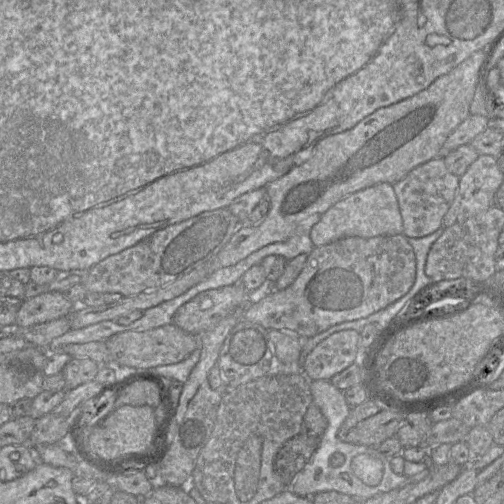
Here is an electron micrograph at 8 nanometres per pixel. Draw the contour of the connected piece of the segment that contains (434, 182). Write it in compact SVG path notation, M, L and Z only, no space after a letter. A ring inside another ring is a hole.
M435 157L411 170L404 178L393 185L399 210L403 220L403 233L407 238L421 238L434 233L443 222L459 186L459 176L452 174L445 166L443 157Z

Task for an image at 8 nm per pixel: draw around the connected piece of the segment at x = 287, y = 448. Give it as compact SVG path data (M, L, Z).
M299 433L278 450L274 459L274 470L287 488L290 488L295 476L312 458L320 444L320 438Z

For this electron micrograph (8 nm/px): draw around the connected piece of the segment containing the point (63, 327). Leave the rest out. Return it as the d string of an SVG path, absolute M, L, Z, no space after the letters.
M67 316L36 324L29 327L14 327L14 333L23 338L29 345L46 349L49 343L71 330Z

